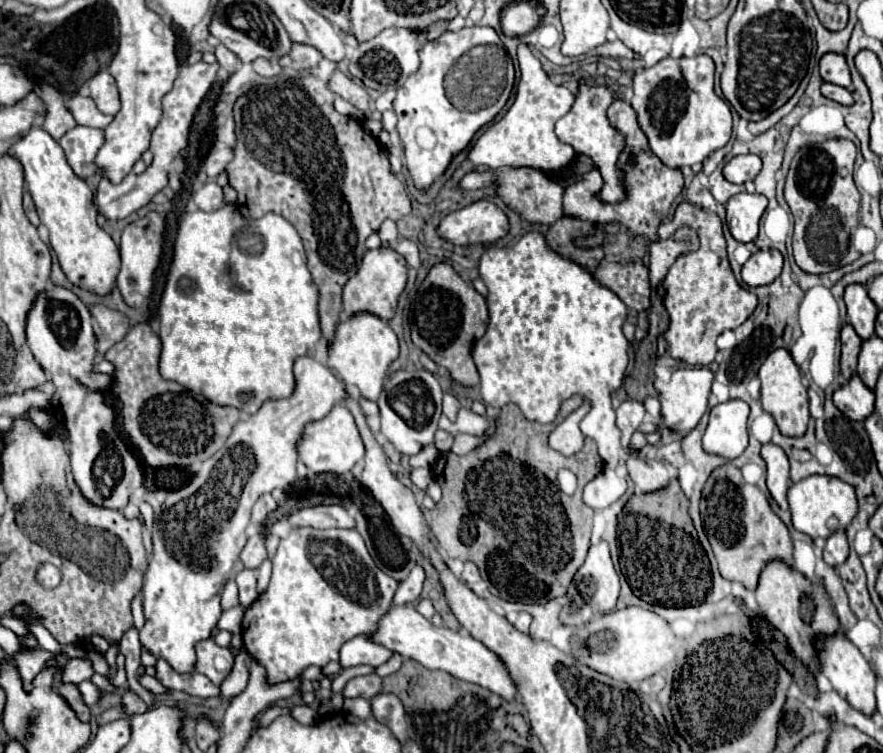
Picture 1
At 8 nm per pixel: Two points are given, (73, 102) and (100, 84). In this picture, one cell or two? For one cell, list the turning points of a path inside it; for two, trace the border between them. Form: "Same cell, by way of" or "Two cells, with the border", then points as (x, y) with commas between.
Two cells, with the border (86, 94), (89, 97), (91, 97), (91, 99), (93, 99), (95, 105), (97, 106), (97, 109), (99, 109), (101, 113), (113, 116)

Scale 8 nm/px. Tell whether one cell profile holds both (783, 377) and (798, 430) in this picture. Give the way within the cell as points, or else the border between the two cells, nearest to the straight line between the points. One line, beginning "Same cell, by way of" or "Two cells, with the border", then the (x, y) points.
Same cell, by way of (783, 388), (799, 425)

